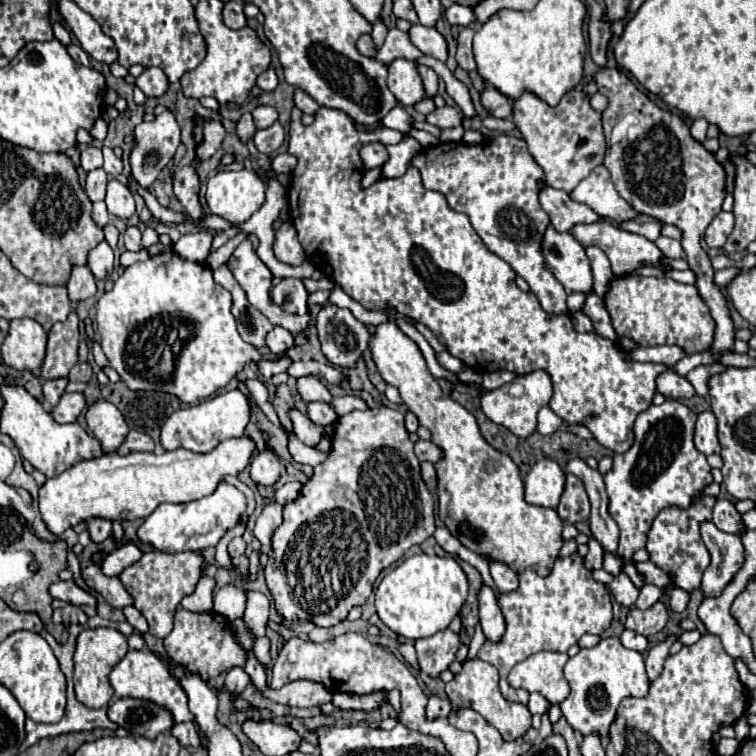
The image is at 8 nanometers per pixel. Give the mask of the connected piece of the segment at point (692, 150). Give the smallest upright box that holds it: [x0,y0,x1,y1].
[596,68,734,360]

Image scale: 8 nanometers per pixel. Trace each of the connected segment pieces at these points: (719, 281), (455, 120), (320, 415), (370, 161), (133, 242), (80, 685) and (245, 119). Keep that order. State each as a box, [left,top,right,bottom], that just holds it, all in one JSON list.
[[714,267,740,288],[426,106,462,128],[308,402,336,426],[360,142,388,170],[124,226,142,252],[74,628,128,708],[236,112,256,142]]

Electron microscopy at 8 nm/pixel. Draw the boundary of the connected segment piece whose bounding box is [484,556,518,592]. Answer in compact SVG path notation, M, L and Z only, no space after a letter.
M484 556L484 560L490 566L490 576L492 576L498 592L512 592L512 590L518 588L518 574L514 570L510 570L504 562L498 562L498 560L492 560L492 558Z

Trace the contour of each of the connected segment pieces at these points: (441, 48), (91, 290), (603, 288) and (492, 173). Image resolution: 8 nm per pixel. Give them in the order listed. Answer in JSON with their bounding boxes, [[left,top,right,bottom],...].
[[408,24,448,62],[68,266,96,302],[586,246,616,298],[412,134,568,314]]

